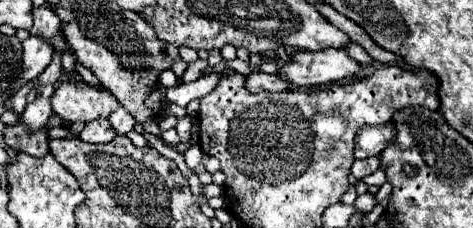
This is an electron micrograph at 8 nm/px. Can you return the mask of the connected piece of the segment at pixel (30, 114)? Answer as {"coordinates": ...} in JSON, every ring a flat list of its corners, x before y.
{"coordinates":[[53,84,35,86,35,90,37,90,35,102,27,104,25,112,21,114,21,122,27,126,29,132,37,132,37,130,45,128,49,116,53,114,53,110,51,110,51,96,55,92,55,86]]}

